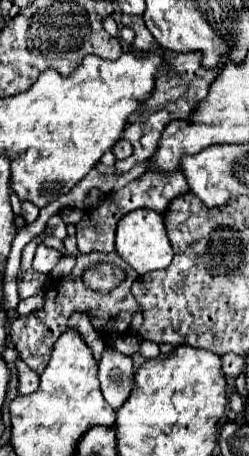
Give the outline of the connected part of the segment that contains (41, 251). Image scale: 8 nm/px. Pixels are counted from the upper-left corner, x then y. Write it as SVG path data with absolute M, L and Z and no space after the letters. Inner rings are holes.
M41 244L41 246L37 248L37 252L35 252L33 268L35 268L37 272L47 274L47 272L53 270L53 266L59 262L59 258L61 258L61 254L59 254L55 248L47 248L45 244Z

